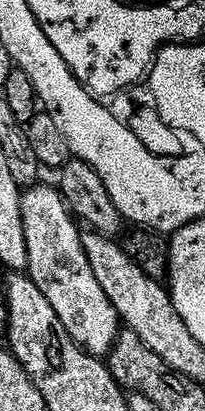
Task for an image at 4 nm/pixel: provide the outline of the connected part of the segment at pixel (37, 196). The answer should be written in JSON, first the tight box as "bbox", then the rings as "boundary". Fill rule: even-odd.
{"bbox":[22,186,120,356],"boundary":[[[42,186],[28,187],[22,192],[24,241],[28,247],[26,271],[36,289],[48,297],[48,305],[56,309],[60,325],[64,325],[74,344],[88,355],[109,356],[120,330],[118,313],[92,273],[81,244],[82,231],[59,188]]]}

